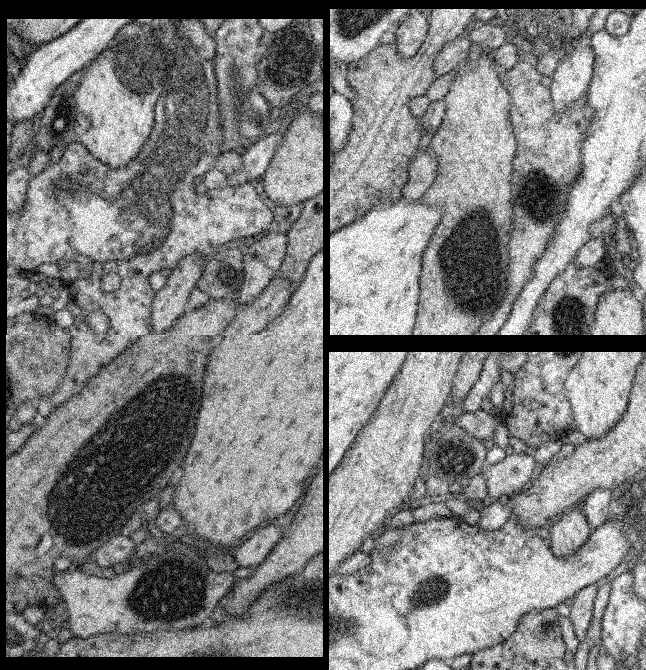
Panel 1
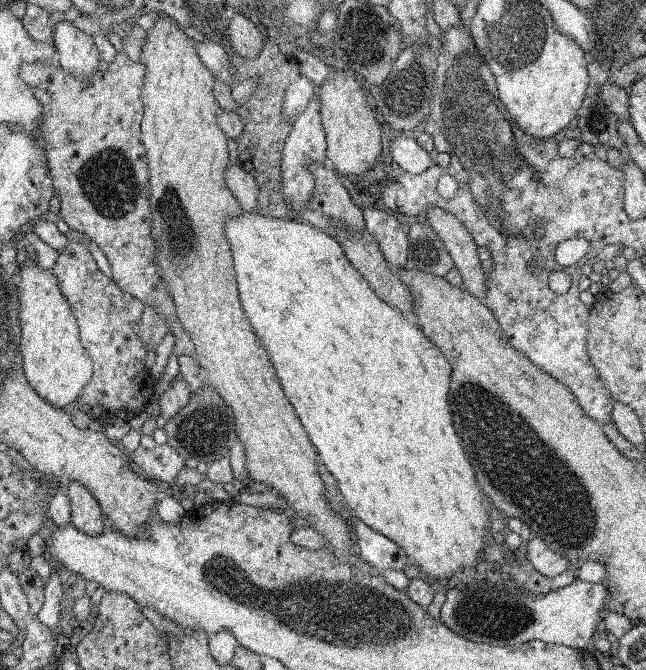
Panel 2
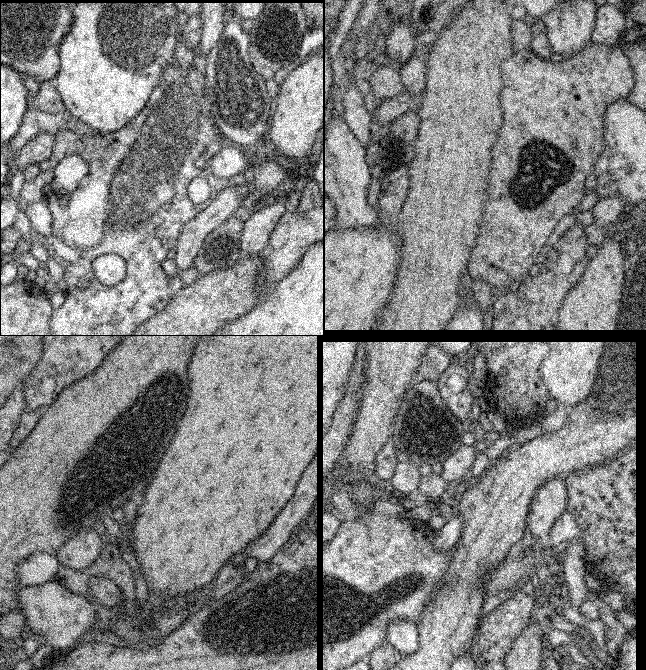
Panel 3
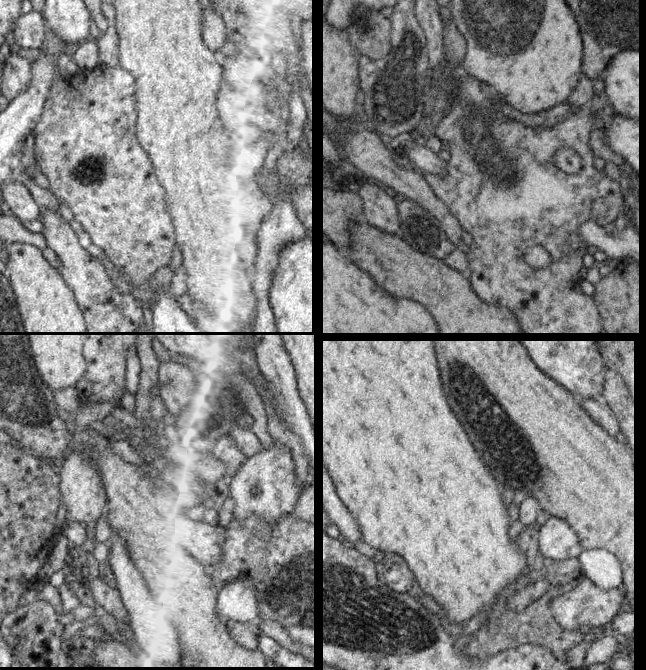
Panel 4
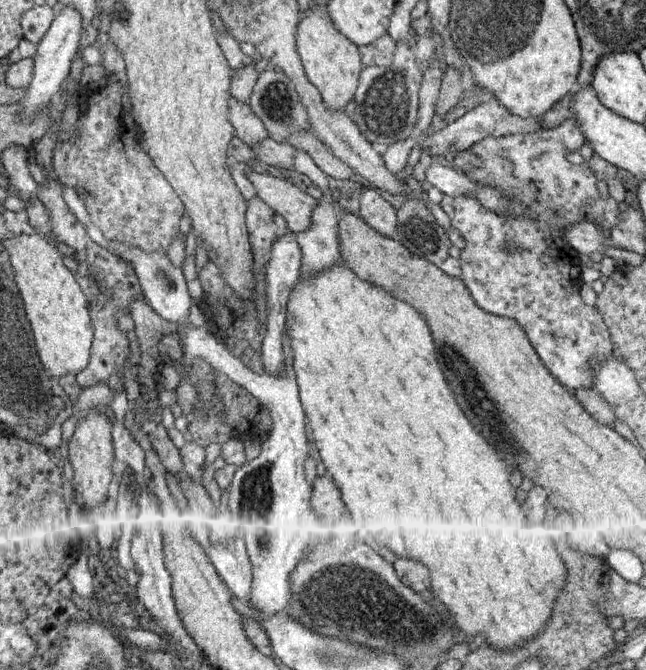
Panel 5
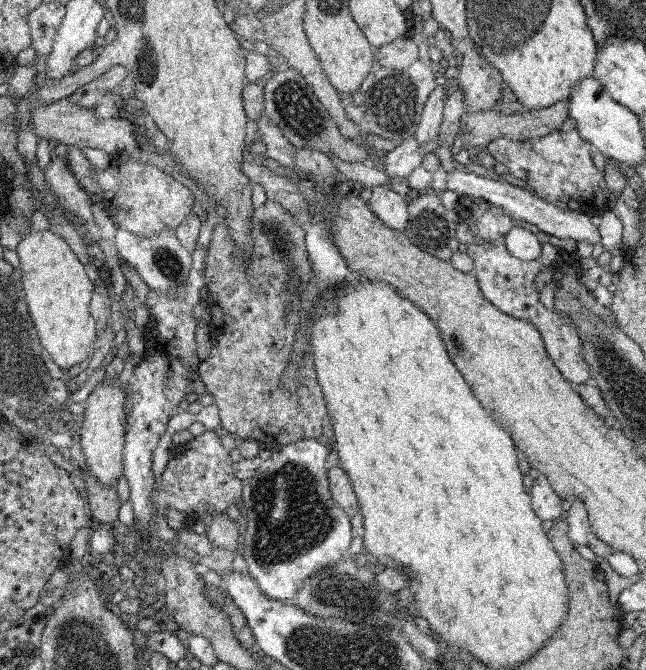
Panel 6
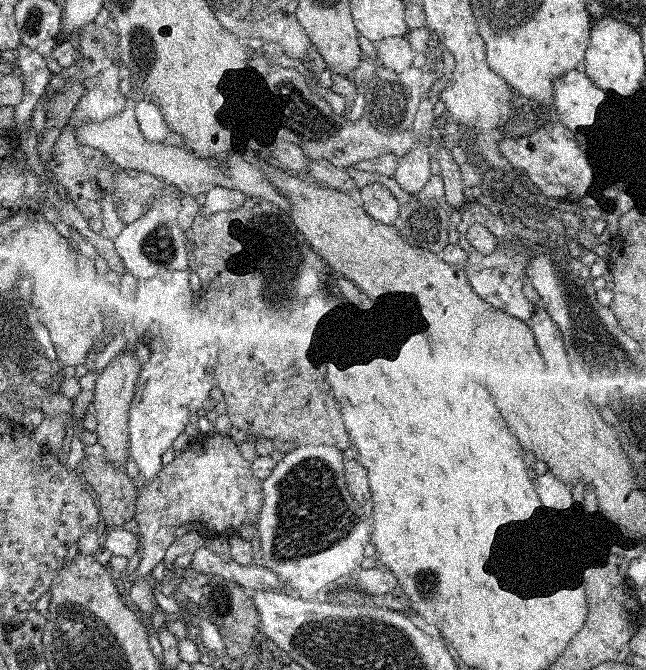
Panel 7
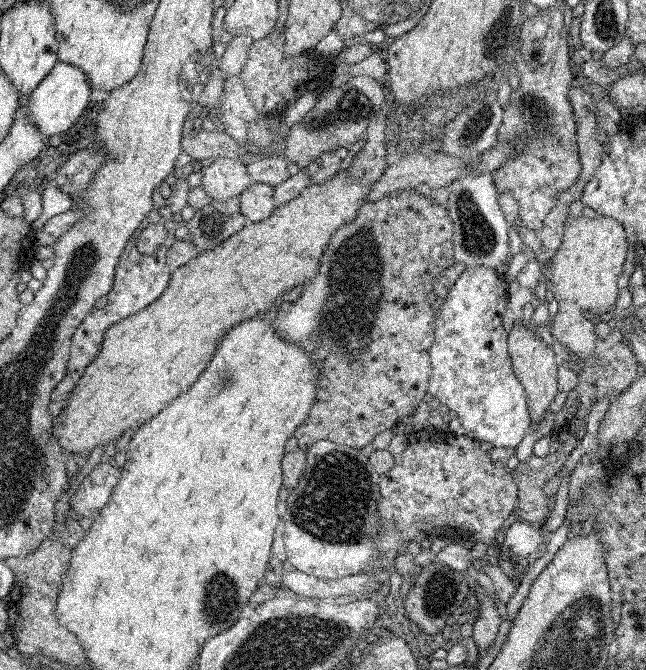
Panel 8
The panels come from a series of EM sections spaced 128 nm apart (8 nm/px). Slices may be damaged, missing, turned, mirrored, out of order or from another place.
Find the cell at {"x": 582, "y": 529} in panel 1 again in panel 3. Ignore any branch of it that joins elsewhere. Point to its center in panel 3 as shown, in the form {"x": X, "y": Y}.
{"x": 548, "y": 503}

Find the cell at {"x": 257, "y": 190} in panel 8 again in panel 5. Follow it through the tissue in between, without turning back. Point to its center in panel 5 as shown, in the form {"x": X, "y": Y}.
{"x": 375, "y": 210}

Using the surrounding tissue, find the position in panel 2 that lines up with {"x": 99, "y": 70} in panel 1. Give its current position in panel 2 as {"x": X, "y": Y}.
{"x": 553, "y": 52}

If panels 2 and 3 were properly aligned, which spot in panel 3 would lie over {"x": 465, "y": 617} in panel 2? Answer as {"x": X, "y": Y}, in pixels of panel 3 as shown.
{"x": 174, "y": 618}

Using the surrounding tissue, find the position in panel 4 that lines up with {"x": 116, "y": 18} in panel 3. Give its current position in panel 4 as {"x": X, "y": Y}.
{"x": 524, "y": 7}

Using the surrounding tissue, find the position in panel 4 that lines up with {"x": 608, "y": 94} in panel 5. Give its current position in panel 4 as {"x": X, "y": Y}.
{"x": 611, "y": 85}

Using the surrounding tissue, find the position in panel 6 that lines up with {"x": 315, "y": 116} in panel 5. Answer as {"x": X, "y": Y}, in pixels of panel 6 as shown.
{"x": 324, "y": 116}

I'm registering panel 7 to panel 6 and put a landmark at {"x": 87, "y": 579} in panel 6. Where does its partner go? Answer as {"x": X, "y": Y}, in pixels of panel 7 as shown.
{"x": 95, "y": 581}

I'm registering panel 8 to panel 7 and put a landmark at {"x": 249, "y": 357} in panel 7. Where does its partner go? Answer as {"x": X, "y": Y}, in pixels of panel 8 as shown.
{"x": 404, "y": 357}

